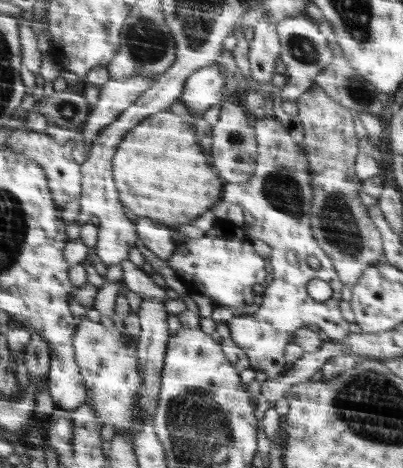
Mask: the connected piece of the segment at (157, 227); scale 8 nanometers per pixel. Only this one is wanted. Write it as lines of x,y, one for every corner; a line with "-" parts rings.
137,218
136,220
136,232
143,245
165,262
170,255
173,255
177,246
171,238
171,231
172,228
169,226
152,219

